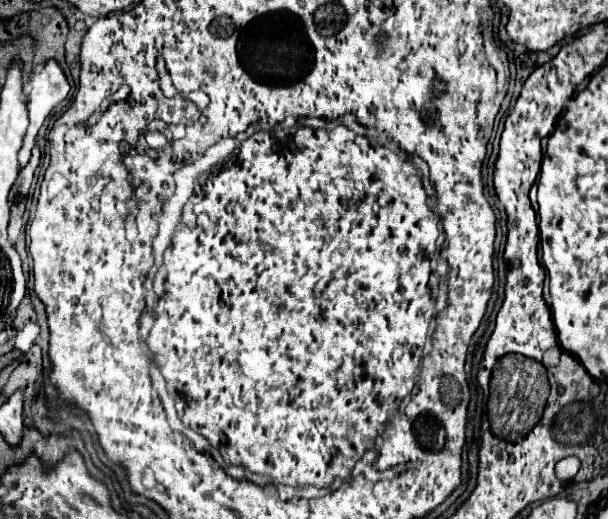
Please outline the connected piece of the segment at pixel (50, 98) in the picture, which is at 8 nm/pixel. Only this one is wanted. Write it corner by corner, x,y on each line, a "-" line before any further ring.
48,60
46,66
32,76
30,94
28,94
30,124
24,136
24,146
18,156
18,170
22,170
28,164
30,152
36,142
36,134
42,128
46,116
68,96
68,92
70,92
70,84
56,60

